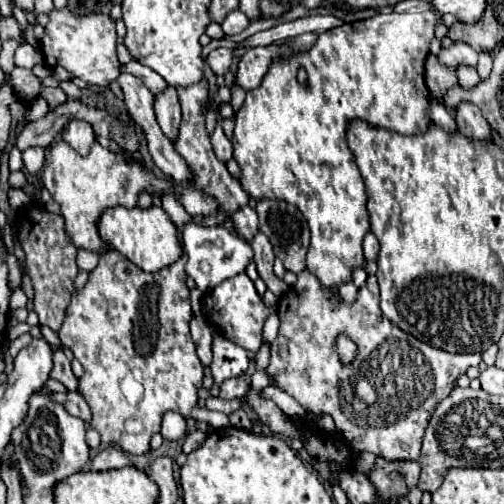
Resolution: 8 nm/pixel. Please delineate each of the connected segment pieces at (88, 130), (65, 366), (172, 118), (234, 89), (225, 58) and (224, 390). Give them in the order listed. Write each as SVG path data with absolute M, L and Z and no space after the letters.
M79 119L69 121L69 125L63 129L63 141L69 143L81 157L85 157L91 151L91 145L95 143L93 125Z
M53 351L53 369L51 369L51 377L61 381L69 391L77 391L77 377L71 371L71 363L69 359L61 353L61 351Z
M167 87L167 93L159 93L159 97L155 97L155 115L163 133L171 141L175 141L181 123L181 109L179 109L175 87Z
M237 83L231 85L231 107L233 111L237 111L241 105L243 105L243 99L245 99L245 89Z
M215 49L215 51L211 51L209 55L207 55L207 65L211 67L211 71L215 73L215 75L225 75L227 73L227 69L231 67L231 61L233 61L233 51L231 49Z
M229 377L221 383L219 387L219 399L235 399L235 397L245 397L249 391L249 385L245 383L243 377Z

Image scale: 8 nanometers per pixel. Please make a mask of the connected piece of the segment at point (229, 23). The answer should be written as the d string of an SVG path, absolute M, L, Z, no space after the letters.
M237 9L237 11L233 11L233 13L227 15L227 19L221 23L221 27L223 27L223 33L225 33L225 35L239 35L241 31L247 29L249 23L251 23L249 17L243 15L243 13Z

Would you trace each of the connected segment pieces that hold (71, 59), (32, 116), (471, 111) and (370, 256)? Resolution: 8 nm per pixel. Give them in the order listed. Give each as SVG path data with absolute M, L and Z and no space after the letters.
M53 9L49 13L49 23L45 27L45 37L41 39L41 51L49 67L65 67L73 77L107 87L119 77L119 61L115 53L115 21L109 15L85 15L77 17L69 9Z
M37 99L29 109L27 109L27 121L35 121L47 113L47 103L43 99Z
M461 103L455 109L455 119L459 125L459 133L463 133L467 139L471 141L493 141L491 137L491 127L487 123L487 119L483 117L483 113L479 111L479 107L471 105L471 103Z
M367 233L367 235L365 235L363 249L365 249L367 261L377 261L377 255L379 255L379 241L377 241L377 237L375 237L373 233Z

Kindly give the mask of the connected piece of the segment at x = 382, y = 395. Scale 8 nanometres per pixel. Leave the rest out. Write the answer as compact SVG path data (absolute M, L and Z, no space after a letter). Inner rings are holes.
M301 271L297 275L297 283L291 285L283 297L279 297L277 315L281 323L279 335L271 343L271 361L265 369L267 375L273 379L273 385L289 393L307 413L331 415L335 421L337 433L343 437L347 447L361 453L369 451L391 461L419 457L421 439L423 439L431 413L435 411L439 401L445 399L453 391L453 387L457 385L457 379L471 365L479 365L481 361L479 353L471 353L471 355L447 353L401 331L395 323L391 323L381 313L379 287L373 275L369 275L367 285L359 289L357 301L349 305L341 299L335 301L331 293L325 287L321 287L315 275L311 275L309 271ZM339 333L345 333L357 345L357 355L351 365L343 365L343 361L339 361L339 355L335 349L335 339ZM341 381L353 383L353 389L339 389Z

